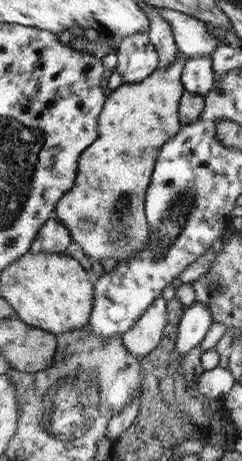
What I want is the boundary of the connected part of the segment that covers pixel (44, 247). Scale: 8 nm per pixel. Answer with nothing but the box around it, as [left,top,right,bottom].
[30,217,73,253]

